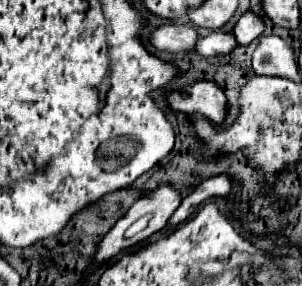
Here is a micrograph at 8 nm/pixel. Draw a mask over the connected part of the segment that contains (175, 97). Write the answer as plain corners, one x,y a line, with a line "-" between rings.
196,81
190,87
172,91
166,95
166,101
172,111
194,113
210,119
212,123
222,123
226,117
226,97
212,81

